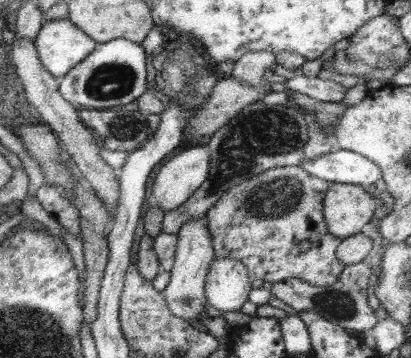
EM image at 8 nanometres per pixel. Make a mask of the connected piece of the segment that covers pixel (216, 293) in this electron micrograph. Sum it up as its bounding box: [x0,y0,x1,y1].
[207,258,251,312]

